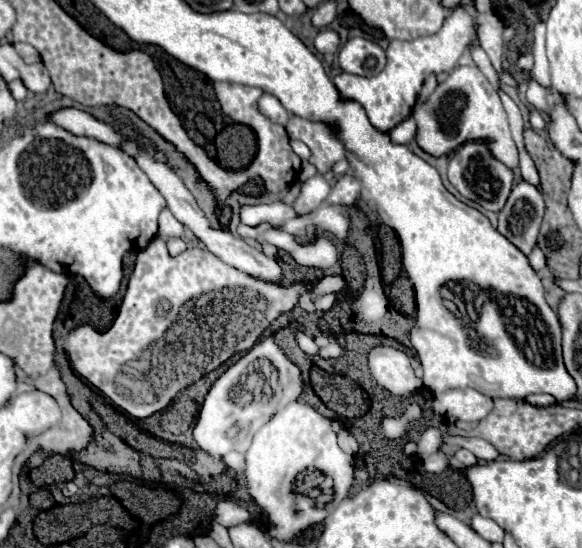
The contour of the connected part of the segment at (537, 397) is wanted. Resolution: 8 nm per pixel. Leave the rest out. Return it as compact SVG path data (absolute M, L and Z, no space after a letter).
M530 394L530 396L526 396L526 400L532 406L552 406L552 404L556 404L552 394Z

